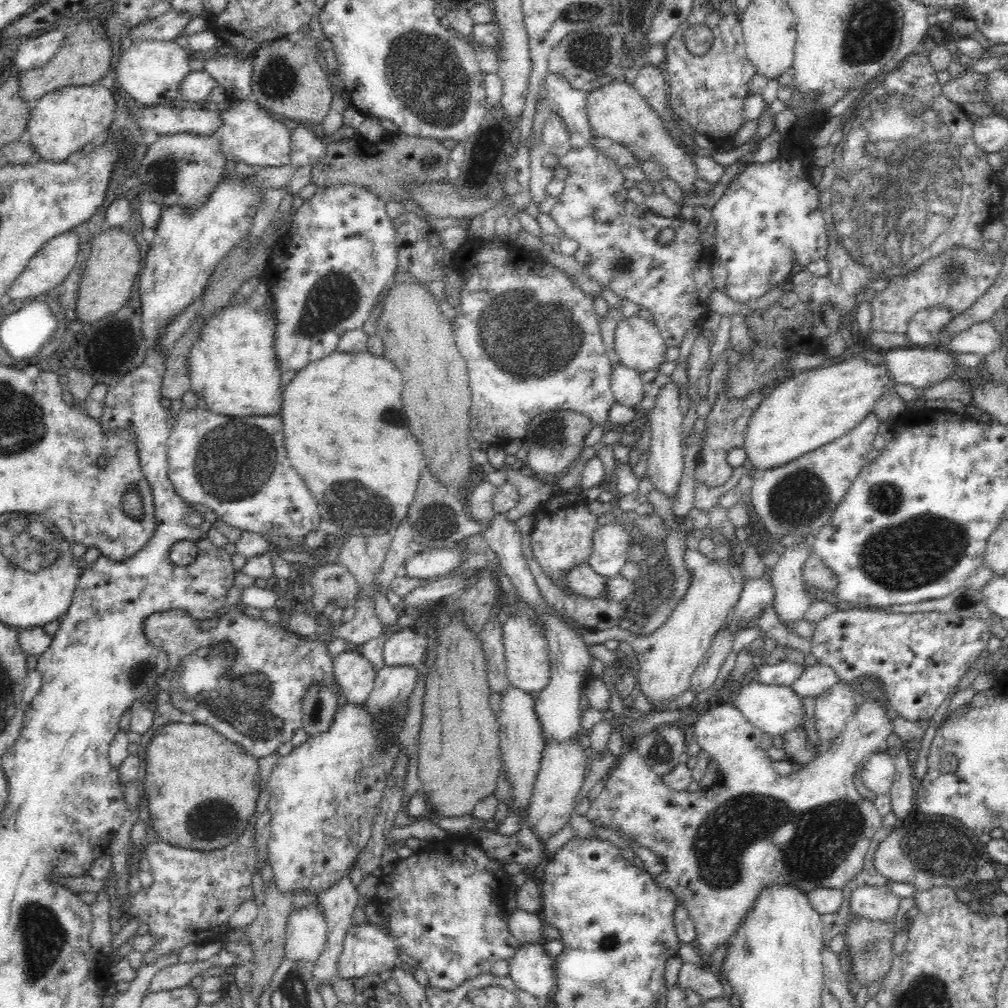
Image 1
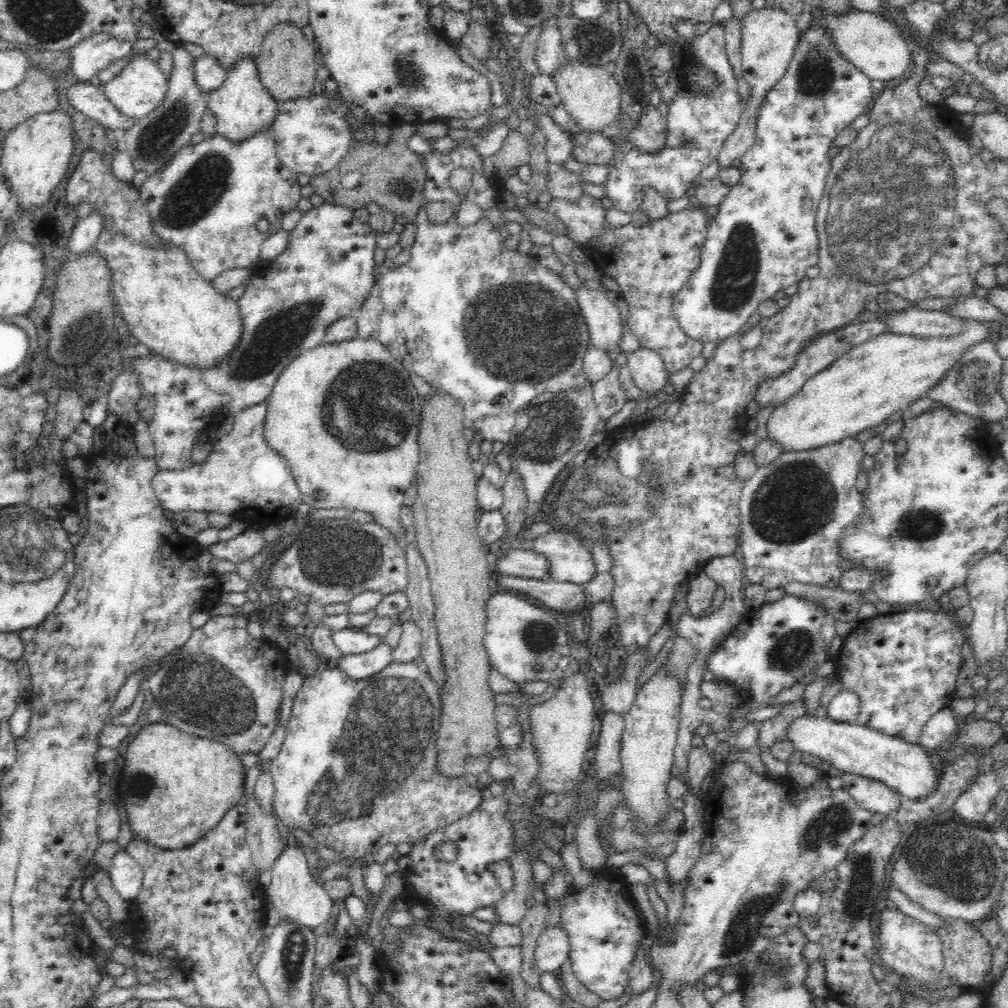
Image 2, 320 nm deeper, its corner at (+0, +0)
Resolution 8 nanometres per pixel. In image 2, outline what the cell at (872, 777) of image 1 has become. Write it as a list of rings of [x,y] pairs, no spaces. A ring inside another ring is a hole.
[[[843,772],[840,780],[841,788],[858,803],[858,806],[872,814],[890,816],[900,806],[901,796],[880,781],[849,772]]]

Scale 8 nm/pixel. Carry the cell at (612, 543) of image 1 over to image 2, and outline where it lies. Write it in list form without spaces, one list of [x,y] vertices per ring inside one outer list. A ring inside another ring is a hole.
[[[550,530],[538,536],[532,548],[549,563],[542,581],[552,579],[576,584],[584,584],[595,576],[591,550],[583,540],[566,530]]]

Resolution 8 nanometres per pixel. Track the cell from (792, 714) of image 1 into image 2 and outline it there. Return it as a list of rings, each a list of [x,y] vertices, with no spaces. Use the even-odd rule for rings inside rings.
[[[806,714],[791,722],[787,739],[802,753],[818,757],[843,772],[856,773],[880,781],[908,800],[928,798],[933,795],[939,783],[940,768],[934,758],[928,756],[923,746],[904,742],[855,722],[836,722],[828,716]]]

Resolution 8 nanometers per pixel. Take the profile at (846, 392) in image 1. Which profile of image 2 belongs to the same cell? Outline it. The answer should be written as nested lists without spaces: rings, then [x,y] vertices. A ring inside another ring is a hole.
[[[964,319],[964,330],[950,336],[910,336],[887,331],[858,344],[809,378],[800,392],[772,411],[767,422],[767,436],[786,451],[801,451],[854,437],[862,431],[871,431],[892,413],[903,411],[914,401],[926,396],[961,360],[966,349],[982,341],[992,341],[992,329],[987,323],[988,320]]]

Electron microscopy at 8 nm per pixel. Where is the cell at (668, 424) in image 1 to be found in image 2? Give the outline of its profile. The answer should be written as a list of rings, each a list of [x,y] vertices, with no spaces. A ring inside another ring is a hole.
[[[639,344],[633,351],[624,351],[624,355],[624,367],[642,393],[665,396],[669,392],[670,373],[664,368],[661,356],[655,350]]]

